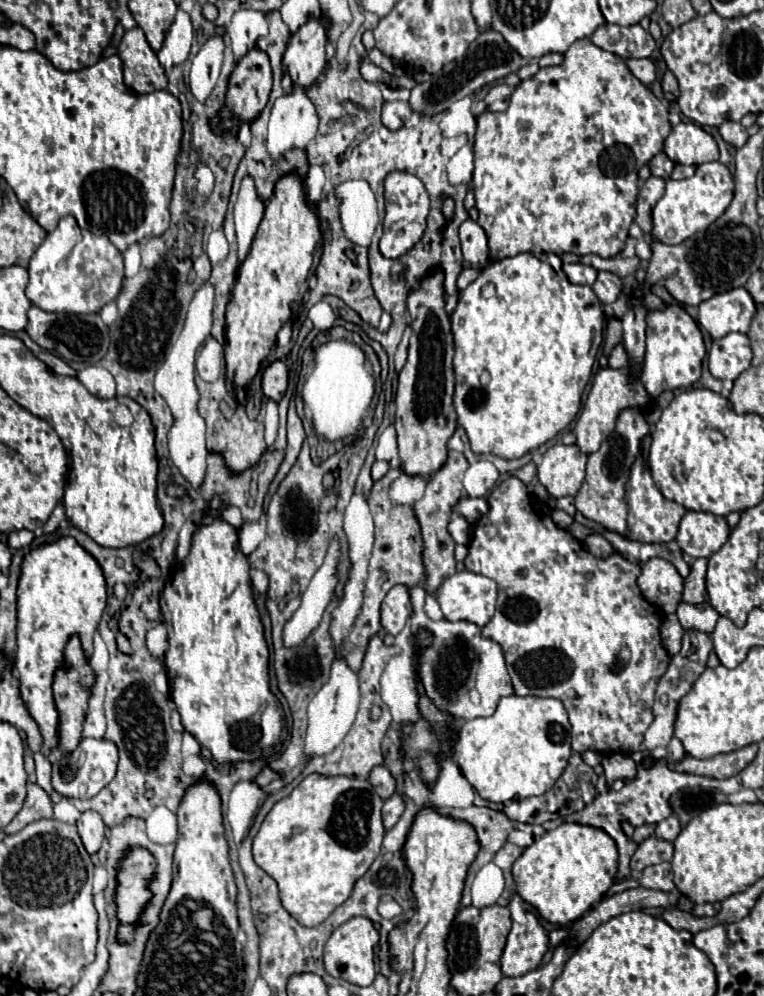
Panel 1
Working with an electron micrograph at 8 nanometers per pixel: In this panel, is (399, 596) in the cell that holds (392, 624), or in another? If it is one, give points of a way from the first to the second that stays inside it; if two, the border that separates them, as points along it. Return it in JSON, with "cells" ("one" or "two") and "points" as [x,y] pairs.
{"cells":"one","points":[[391,626],[399,626]]}

